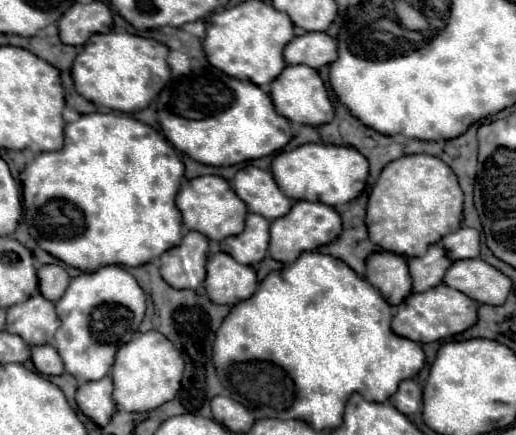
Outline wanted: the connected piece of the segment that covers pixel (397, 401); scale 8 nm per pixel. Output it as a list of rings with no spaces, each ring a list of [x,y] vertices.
[[[404,380],[398,392],[390,398],[390,404],[402,414],[410,416],[422,408],[422,388],[414,380]]]

